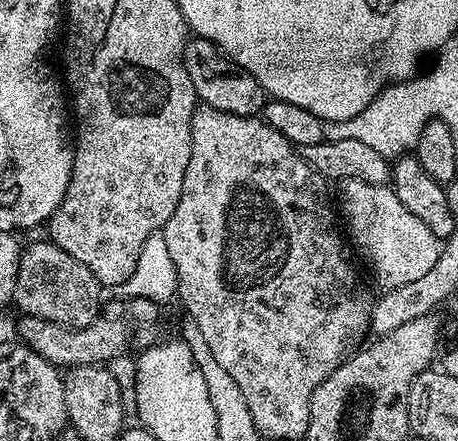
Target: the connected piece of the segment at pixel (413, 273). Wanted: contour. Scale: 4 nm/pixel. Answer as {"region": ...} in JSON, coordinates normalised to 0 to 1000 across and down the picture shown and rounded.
{"region":[[[760,408],[747,413],[736,431],[738,449],[747,456],[742,485],[755,492],[753,528],[762,556],[773,556],[799,583],[819,635],[834,653],[873,653],[873,644],[910,635],[934,617],[934,608],[943,608],[943,599],[952,599],[961,542],[910,490],[900,490],[882,463],[873,463],[865,435],[849,420],[823,422],[795,417],[795,408]]]}

